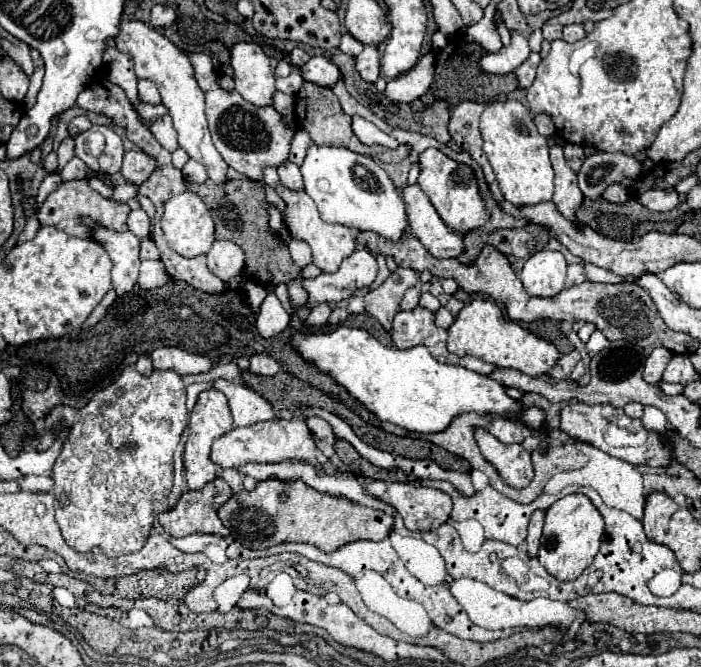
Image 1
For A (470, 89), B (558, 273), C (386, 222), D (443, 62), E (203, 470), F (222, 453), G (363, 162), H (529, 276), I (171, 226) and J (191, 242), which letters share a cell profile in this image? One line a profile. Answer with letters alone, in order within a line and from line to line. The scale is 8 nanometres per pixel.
A D
B H
C G
E
F
I J

